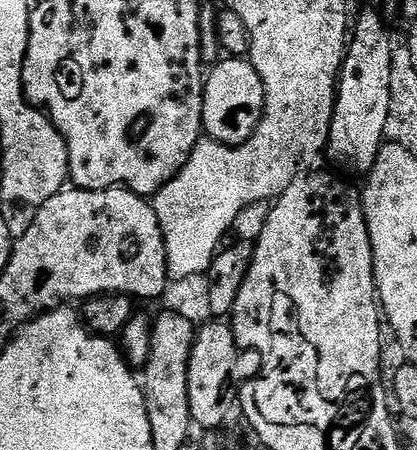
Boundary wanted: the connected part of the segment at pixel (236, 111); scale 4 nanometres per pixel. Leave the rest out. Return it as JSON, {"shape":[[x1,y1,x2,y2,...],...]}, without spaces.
{"shape":[[223,57,206,72,203,84,203,129,208,140,240,147,259,127,267,94,263,78,247,57]]}

